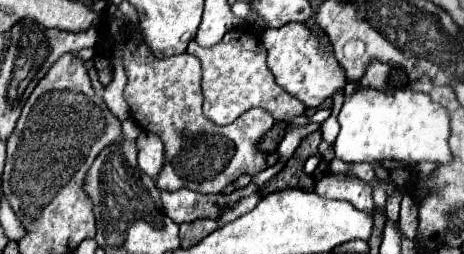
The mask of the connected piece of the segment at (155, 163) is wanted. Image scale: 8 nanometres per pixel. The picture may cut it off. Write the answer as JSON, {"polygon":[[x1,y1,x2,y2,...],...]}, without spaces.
{"polygon":[[142,131,136,139,136,149,138,149,138,167,144,175,150,175,154,181,166,161,166,151,160,141,160,137]]}

